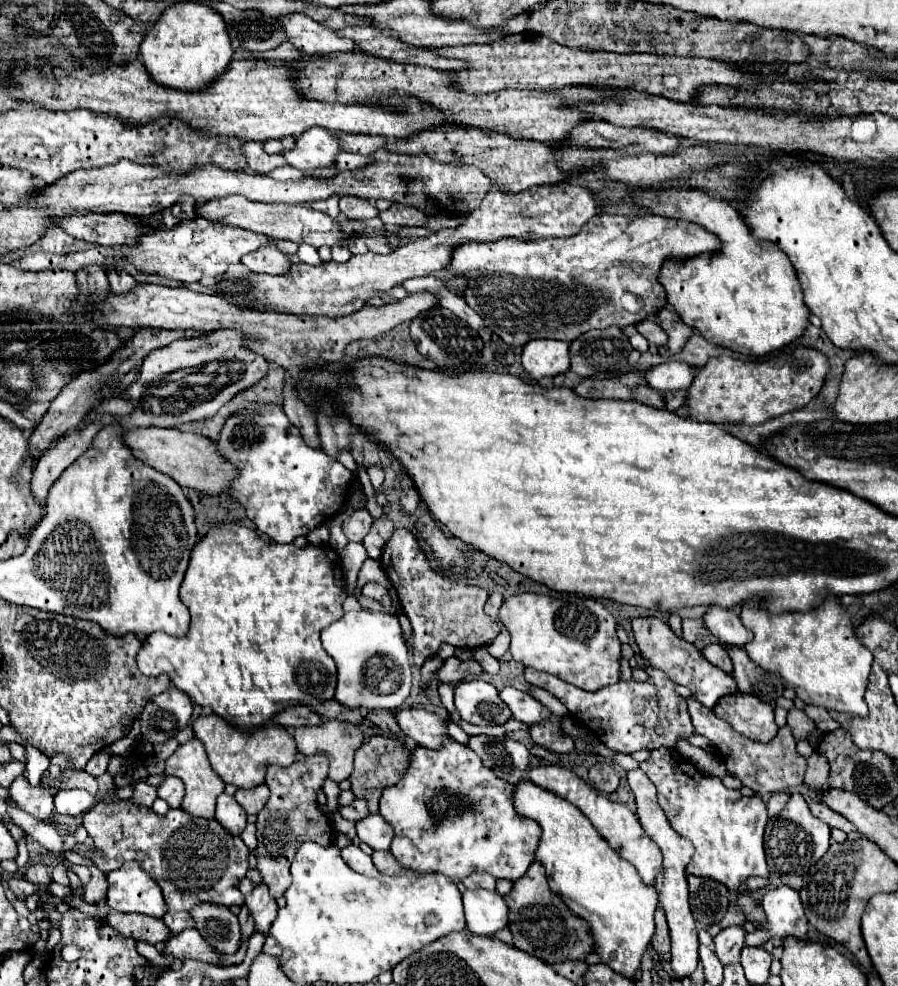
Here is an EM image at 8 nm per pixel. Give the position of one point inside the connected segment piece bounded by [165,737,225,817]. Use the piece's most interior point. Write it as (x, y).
(202, 785)

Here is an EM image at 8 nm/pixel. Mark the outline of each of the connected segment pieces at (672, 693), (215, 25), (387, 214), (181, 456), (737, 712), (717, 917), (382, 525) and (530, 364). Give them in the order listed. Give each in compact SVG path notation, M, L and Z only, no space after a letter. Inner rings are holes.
M639 659L637 667L647 673L649 677L647 681L619 679L615 685L609 685L593 693L581 691L557 679L555 675L535 671L535 669L525 669L525 681L531 685L539 685L551 695L555 695L567 707L573 719L589 727L605 743L605 747L609 747L615 753L631 755L641 749L647 749L647 751L661 749L661 747L675 749L679 739L689 741L689 737L695 731L693 731L691 717L687 711L687 701L681 695L677 695L675 683L669 677L665 677L663 671L653 667L647 659Z
M197 1L169 5L155 21L141 43L141 61L147 65L153 81L175 89L205 89L213 77L219 77L231 63L231 41L223 17Z
M393 203L391 209L383 211L379 217L387 231L397 231L399 227L423 227L427 223L427 215L421 209L403 203Z
M161 427L131 429L125 433L125 443L135 453L135 457L141 459L145 465L169 475L181 487L189 487L205 495L221 495L229 491L231 489L229 485L237 477L235 465L217 451L215 443L209 437L197 433L187 433L181 429L161 429Z
M735 693L721 697L713 707L715 715L727 721L743 737L767 743L777 735L777 725L773 717L773 707L763 703L759 697L747 693Z
M689 875L687 881L689 881L689 903L695 921L703 927L721 923L729 907L727 887L715 879L705 879L695 875Z
M385 515L371 525L371 531L363 539L363 545L365 545L365 549L367 549L367 553L369 553L371 559L377 559L377 561L381 559L381 551L383 551L385 543L391 539L393 531L395 531L393 521L387 519Z
M533 339L523 347L523 367L533 379L555 377L569 369L569 343Z

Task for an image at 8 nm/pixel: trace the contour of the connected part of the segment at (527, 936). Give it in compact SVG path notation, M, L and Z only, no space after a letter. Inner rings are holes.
M533 863L527 873L513 883L509 895L505 895L509 907L509 929L513 933L513 945L521 951L539 957L545 963L563 963L567 959L585 959L593 953L593 935L581 917L577 917L569 907L549 889L545 869L541 863Z

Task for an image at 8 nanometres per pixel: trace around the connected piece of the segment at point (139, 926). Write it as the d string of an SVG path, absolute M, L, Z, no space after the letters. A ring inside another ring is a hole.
M109 913L107 923L125 937L133 937L135 941L149 941L151 945L161 945L171 937L169 927L155 917L141 913Z

